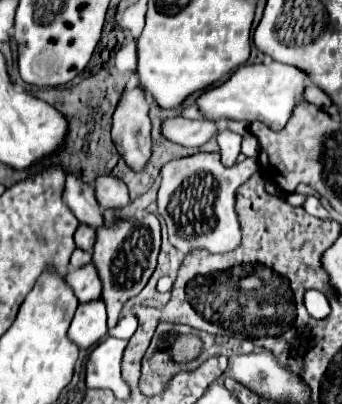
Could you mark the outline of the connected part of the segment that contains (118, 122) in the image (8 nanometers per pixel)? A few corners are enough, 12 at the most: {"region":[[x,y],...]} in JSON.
{"region":[[140,88],[114,112],[112,142],[142,172],[152,156],[152,122]]}

